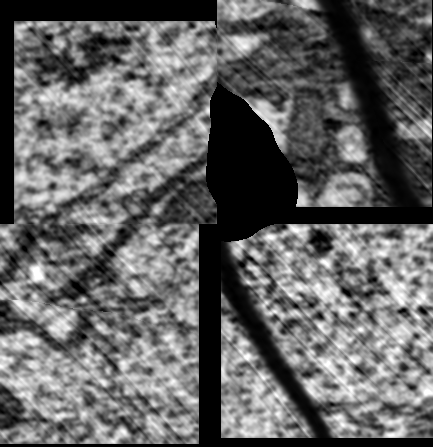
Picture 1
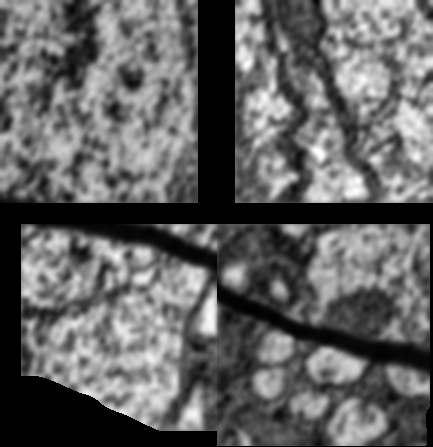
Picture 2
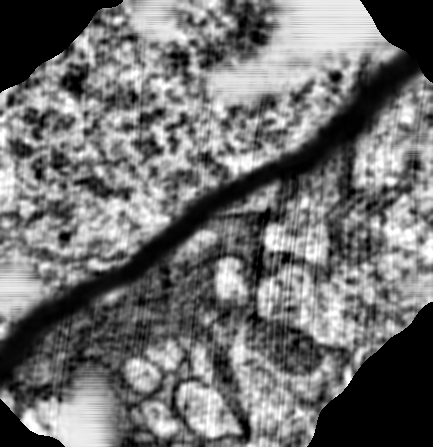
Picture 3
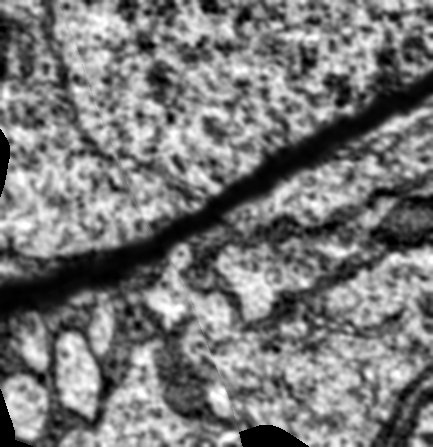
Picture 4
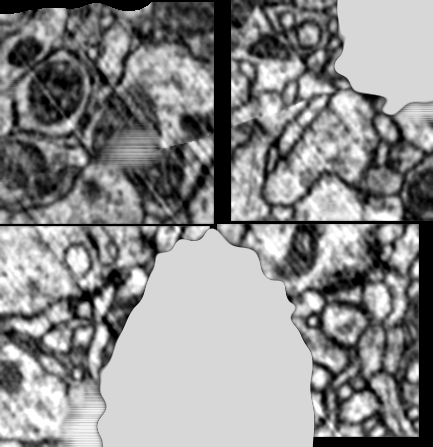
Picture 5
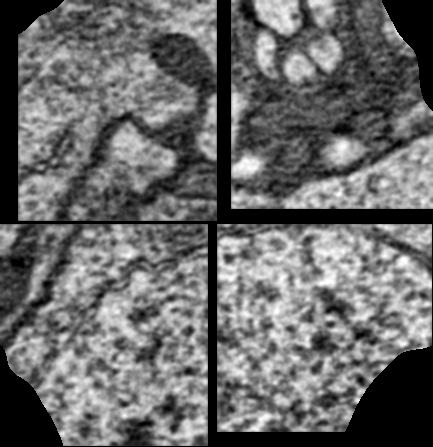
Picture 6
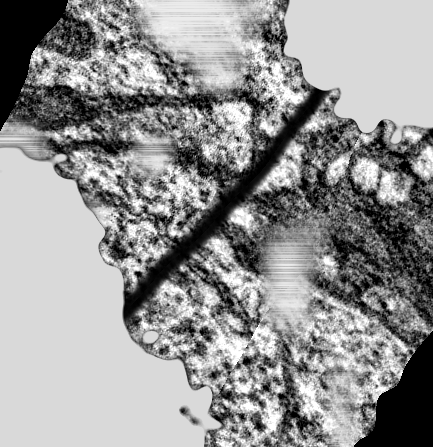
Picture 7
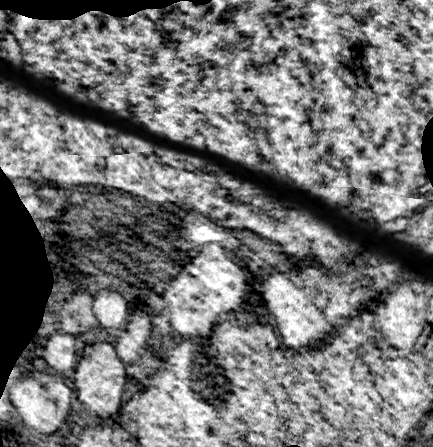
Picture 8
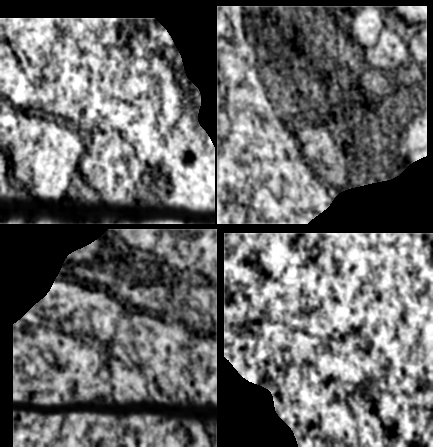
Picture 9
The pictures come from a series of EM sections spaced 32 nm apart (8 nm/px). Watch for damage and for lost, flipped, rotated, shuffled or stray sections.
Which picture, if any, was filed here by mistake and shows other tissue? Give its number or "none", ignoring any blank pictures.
5

